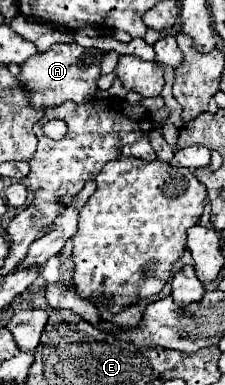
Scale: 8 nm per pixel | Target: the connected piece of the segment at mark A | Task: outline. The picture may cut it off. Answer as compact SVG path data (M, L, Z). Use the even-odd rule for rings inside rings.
M54 44L50 50L32 56L22 64L20 84L30 92L32 106L52 108L66 100L90 102L98 90L102 54L96 48L82 48L78 44Z

